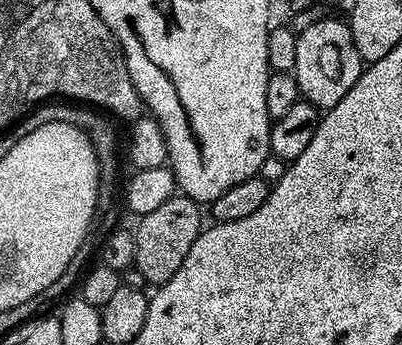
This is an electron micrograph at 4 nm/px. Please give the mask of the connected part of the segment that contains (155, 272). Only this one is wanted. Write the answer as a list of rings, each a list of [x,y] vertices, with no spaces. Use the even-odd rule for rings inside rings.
[[[174,195],[166,199],[162,207],[157,207],[155,211],[150,211],[145,217],[139,218],[140,226],[135,226],[134,229],[136,235],[134,267],[142,273],[149,286],[164,285],[174,275],[174,271],[182,267],[182,259],[186,259],[190,247],[194,247],[194,239],[198,239],[202,228],[200,209],[201,206],[191,201],[189,197]]]

